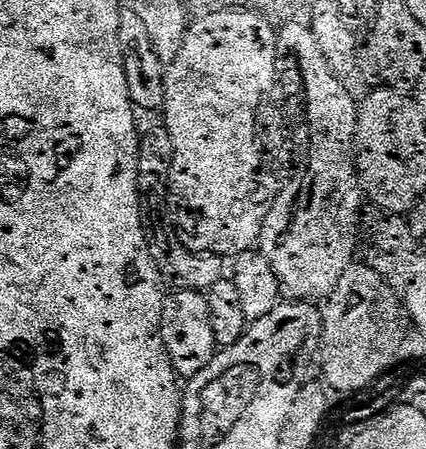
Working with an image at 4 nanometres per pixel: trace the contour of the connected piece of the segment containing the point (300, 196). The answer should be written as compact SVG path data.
M288 22L285 23L277 31L279 38L286 38L286 42L290 42L290 46L294 46L294 50L298 50L298 58L302 58L302 70L305 71L307 85L310 87L310 104L311 104L311 117L305 120L305 125L308 125L308 150L306 154L306 170L302 174L302 178L294 184L290 182L284 191L279 196L274 196L270 200L270 206L266 205L264 211L265 216L260 220L261 236L258 241L258 248L266 260L270 262L273 272L275 272L276 280L279 282L281 293L287 299L296 302L314 302L315 300L325 300L330 297L330 293L336 288L336 284L340 284L340 276L344 276L344 272L355 261L354 249L359 249L360 246L360 215L363 213L364 205L362 206L362 198L364 202L364 191L360 185L358 176L358 168L356 165L356 139L358 136L358 111L360 109L359 103L354 102L352 95L346 91L346 86L341 77L332 72L332 68L328 64L328 60L324 60L324 52L320 52L320 44L316 44L316 36L312 36L309 25L303 23Z

